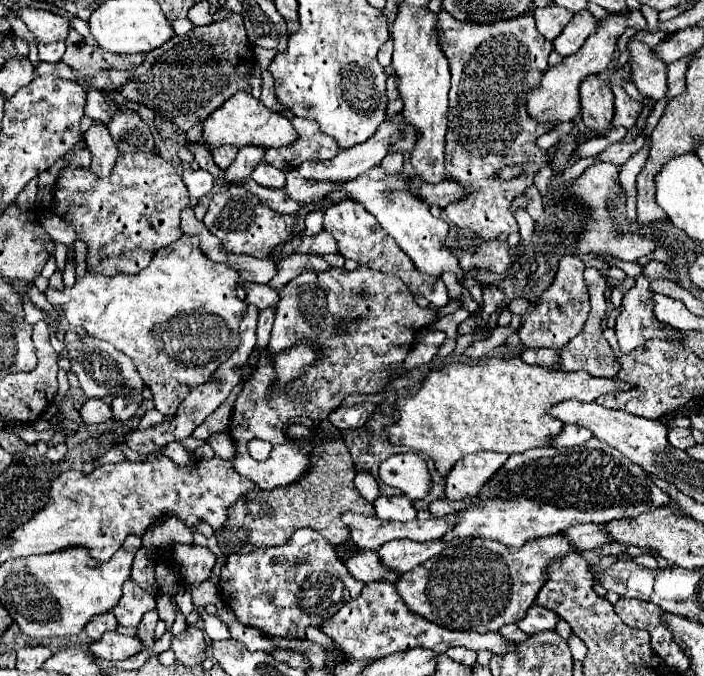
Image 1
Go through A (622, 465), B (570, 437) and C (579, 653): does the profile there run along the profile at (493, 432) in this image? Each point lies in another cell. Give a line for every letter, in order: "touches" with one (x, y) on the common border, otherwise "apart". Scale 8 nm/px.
A: touches (529, 449)
B: touches (557, 435)
C: apart

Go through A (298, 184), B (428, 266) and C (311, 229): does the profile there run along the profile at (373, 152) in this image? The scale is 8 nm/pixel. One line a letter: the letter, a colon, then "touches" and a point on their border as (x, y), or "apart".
A: touches (317, 179)
B: touches (361, 174)
C: apart

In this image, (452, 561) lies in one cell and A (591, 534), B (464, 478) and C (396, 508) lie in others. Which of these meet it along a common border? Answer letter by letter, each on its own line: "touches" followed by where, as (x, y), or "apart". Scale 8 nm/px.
A: touches (571, 542)
B: apart
C: apart

